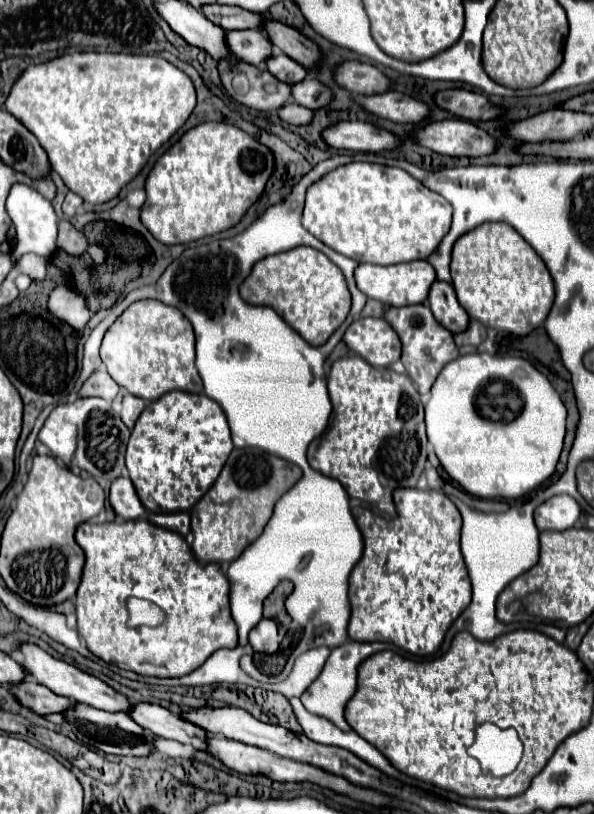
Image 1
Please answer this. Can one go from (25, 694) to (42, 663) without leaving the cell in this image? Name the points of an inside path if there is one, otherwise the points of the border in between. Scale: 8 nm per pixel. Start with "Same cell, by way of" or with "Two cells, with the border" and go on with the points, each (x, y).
Two cells, with the border (30, 679), (36, 680), (40, 685), (48, 687), (50, 691), (64, 697), (69, 697), (77, 701), (77, 703)

